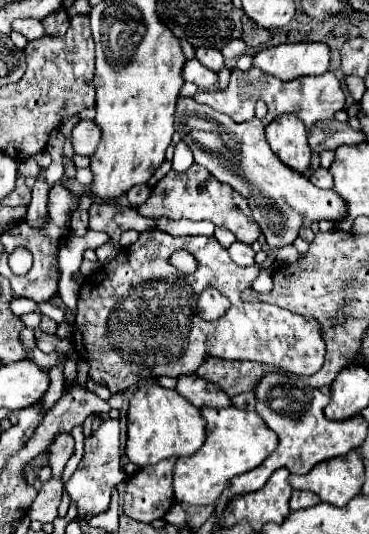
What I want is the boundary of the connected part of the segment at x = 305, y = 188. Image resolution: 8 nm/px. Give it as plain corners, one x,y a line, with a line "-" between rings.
179,95
175,131
191,147
195,163
203,165
219,181
225,181
243,197
253,201
253,221
261,227
269,247
285,247
299,237
299,229
303,225
311,225
311,221
321,219
335,221
347,211
347,205
343,205
341,197
333,189
315,187
305,175
299,175
279,161
265,141
265,127
259,119
235,123
225,113
211,109
209,105
201,105
193,97

